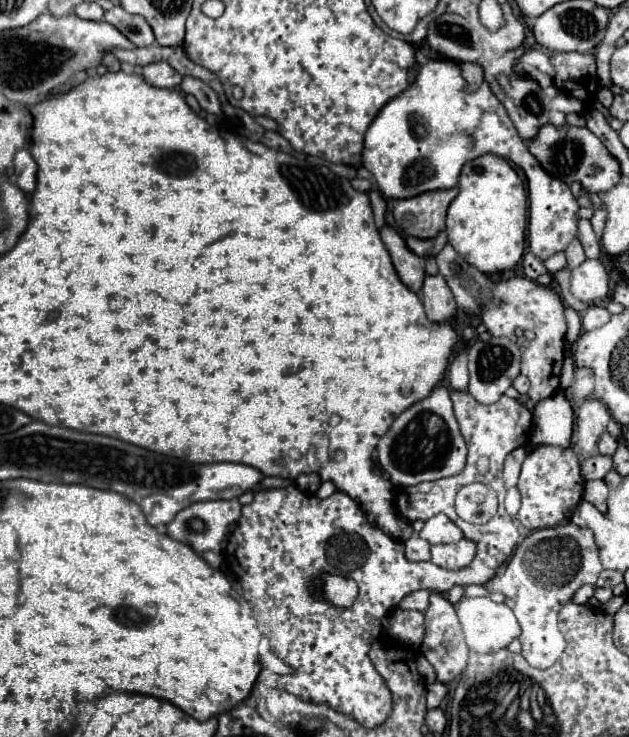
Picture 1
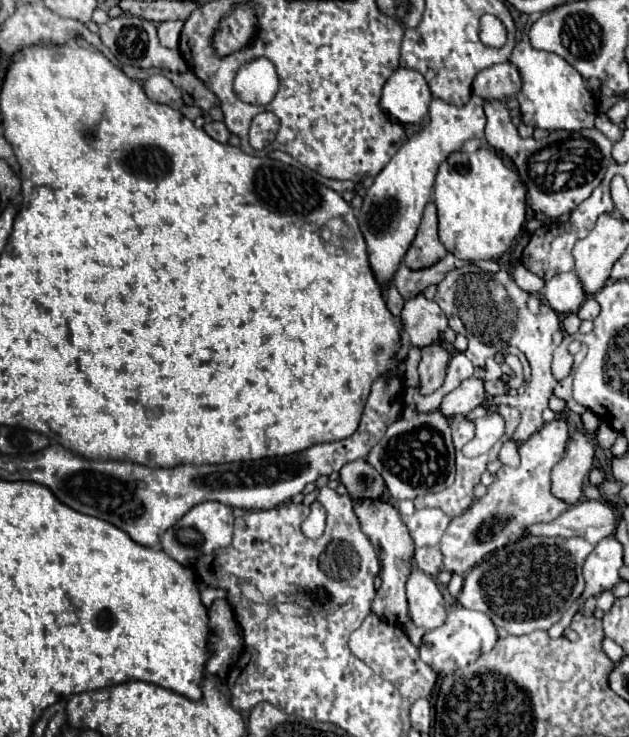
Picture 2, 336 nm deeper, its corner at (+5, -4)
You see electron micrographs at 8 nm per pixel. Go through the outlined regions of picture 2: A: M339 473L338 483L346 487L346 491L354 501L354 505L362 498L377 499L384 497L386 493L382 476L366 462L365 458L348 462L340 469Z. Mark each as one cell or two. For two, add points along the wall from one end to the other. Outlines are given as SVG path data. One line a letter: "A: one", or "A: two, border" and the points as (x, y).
A: one

